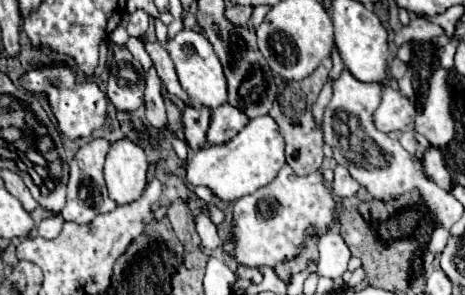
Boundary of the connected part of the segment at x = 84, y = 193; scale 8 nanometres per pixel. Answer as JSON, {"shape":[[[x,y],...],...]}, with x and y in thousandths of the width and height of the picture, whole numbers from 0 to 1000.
{"shape":[[[198,471],[189,485],[181,485],[159,539],[151,546],[151,607],[146,607],[146,688],[133,715],[138,749],[155,749],[168,763],[189,763],[198,756],[198,742],[215,722],[232,722],[249,708],[249,688],[232,668],[228,647],[228,614],[219,593],[219,566],[224,566],[224,532],[237,505],[237,485],[228,471]]]}

